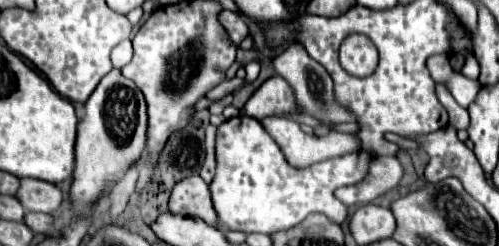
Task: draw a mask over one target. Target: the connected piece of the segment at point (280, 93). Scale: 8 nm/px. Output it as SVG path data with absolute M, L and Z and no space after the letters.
M281 78L265 80L243 106L243 114L255 120L263 120L281 112L297 112L291 86Z

